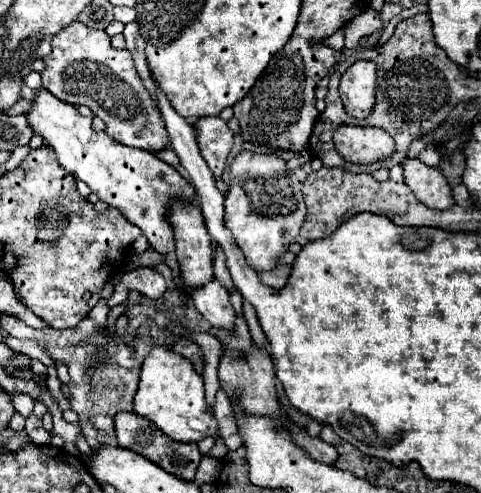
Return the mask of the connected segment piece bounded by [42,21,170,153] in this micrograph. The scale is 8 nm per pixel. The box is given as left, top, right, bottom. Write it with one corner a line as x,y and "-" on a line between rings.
80,21
70,23
54,35
52,51
44,57
44,63
42,87
70,105
90,107
92,113
106,123
104,131
114,141
152,153
170,147
162,115
136,73
132,53
128,53
128,49
114,49
106,31
92,29

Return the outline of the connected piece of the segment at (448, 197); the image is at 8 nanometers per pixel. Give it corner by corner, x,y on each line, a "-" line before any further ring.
406,159
402,167
404,183
412,189
420,203
436,209
448,209
454,205
452,191
436,167
424,165
420,159

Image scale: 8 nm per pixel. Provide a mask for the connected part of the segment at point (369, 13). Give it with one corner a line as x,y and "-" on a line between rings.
366,9
364,13
360,13
358,17
354,17
354,19
346,25
344,49
354,49
354,47
358,47
360,37
372,35
372,33
380,31
380,27
382,27
380,13
374,11
374,9

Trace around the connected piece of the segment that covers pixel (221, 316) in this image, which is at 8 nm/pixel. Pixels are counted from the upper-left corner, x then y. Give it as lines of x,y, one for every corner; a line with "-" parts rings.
212,279
204,287
194,289
192,299
194,299
196,309
204,315
206,321
210,321
212,327
234,331
236,313
230,305
230,295
216,279

